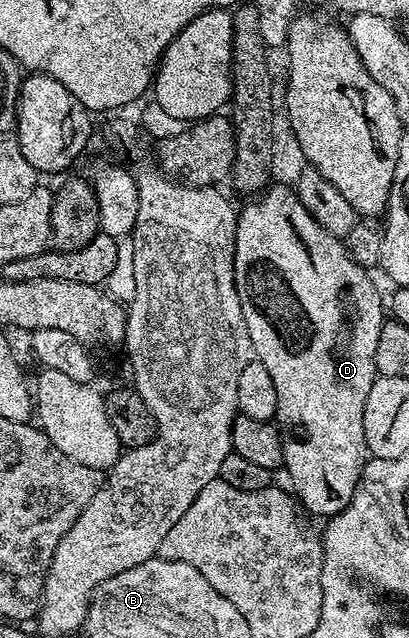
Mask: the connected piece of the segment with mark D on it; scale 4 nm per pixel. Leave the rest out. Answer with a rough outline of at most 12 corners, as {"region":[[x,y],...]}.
{"region":[[272,183],[235,285],[296,501],[345,510],[369,459],[385,300]]}

